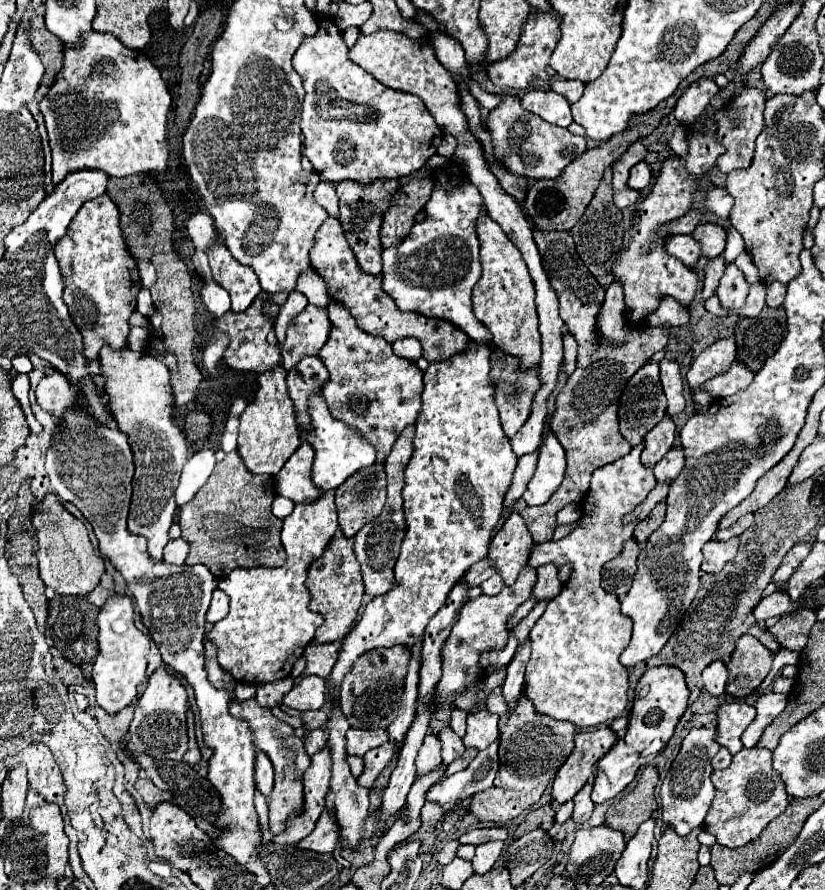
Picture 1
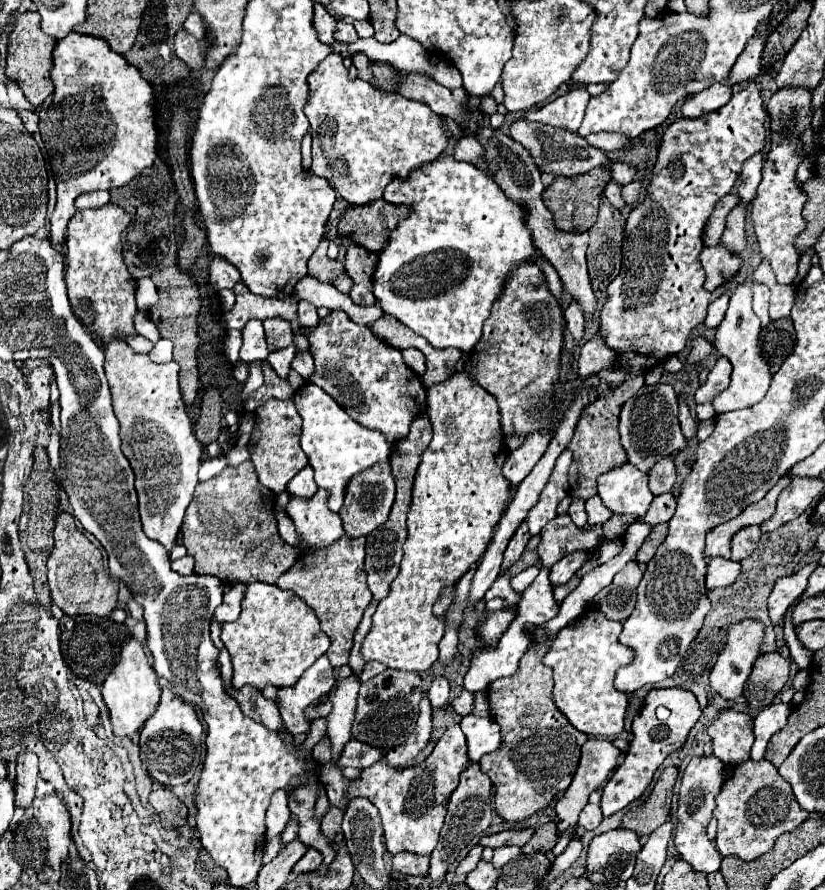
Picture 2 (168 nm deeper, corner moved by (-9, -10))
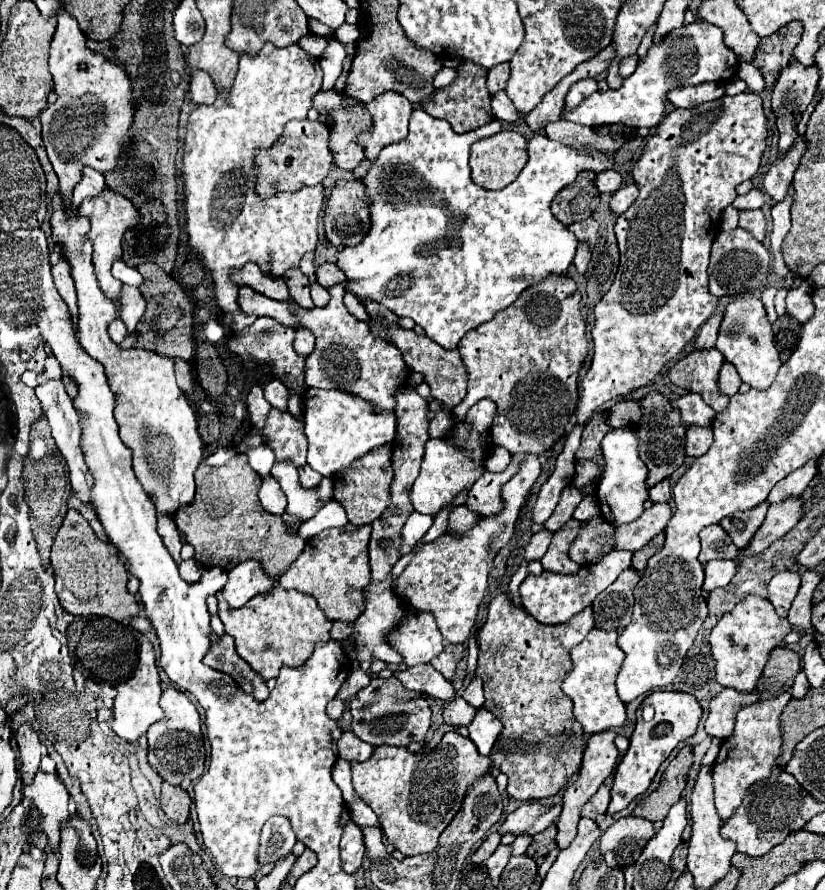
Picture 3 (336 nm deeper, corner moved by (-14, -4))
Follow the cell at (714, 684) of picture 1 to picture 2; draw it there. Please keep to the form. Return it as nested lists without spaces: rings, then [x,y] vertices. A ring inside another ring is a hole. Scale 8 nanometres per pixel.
[[[743,619],[739,623],[733,623],[727,629],[727,643],[725,643],[723,651],[719,653],[719,657],[713,665],[713,671],[711,671],[711,687],[723,699],[735,699],[743,693],[743,687],[753,669],[753,663],[761,655],[763,637],[765,637],[765,629],[763,629],[763,623],[759,623],[757,619]]]

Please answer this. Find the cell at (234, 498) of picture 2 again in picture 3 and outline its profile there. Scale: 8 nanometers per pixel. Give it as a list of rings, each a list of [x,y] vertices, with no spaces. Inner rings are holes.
[[[244,453],[234,455],[222,467],[208,467],[200,463],[200,467],[196,469],[196,499],[192,505],[188,505],[186,509],[174,515],[174,523],[178,531],[186,535],[186,541],[194,547],[194,559],[202,567],[220,567],[224,571],[230,571],[236,563],[256,559],[262,563],[266,575],[278,579],[298,559],[306,541],[300,539],[298,535],[288,535],[286,523],[280,515],[272,515],[264,511],[264,507],[258,501],[260,483],[262,483],[262,477],[248,465],[248,455]]]

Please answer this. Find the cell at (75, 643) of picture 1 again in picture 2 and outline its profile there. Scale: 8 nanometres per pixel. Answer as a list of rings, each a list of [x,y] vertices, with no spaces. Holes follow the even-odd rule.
[[[63,615],[63,619],[59,621],[59,627],[61,627],[61,651],[67,665],[77,677],[87,679],[95,685],[101,685],[105,677],[111,673],[111,669],[115,667],[119,659],[119,647],[131,635],[127,625],[119,625],[107,617],[99,619],[99,617],[89,617],[89,615],[83,615],[83,617]]]

